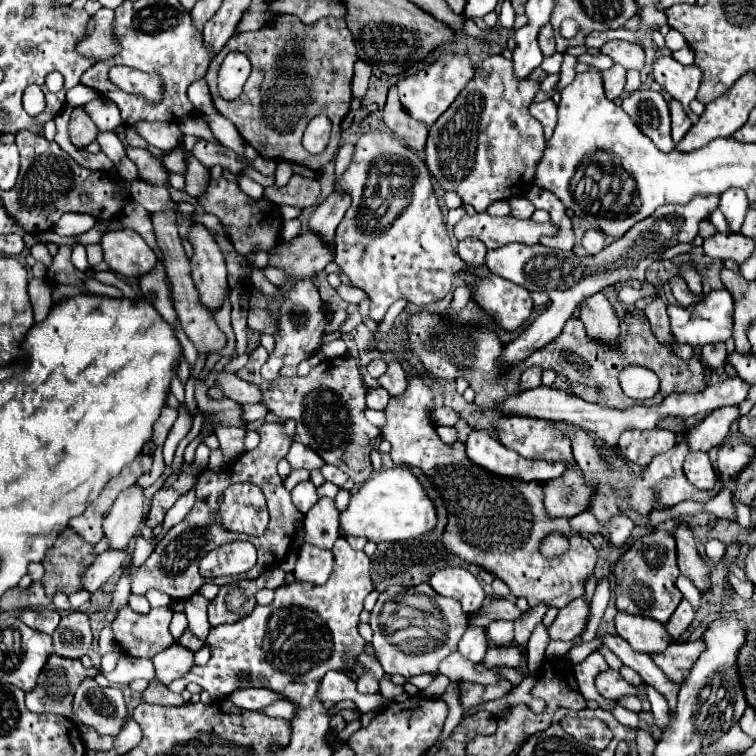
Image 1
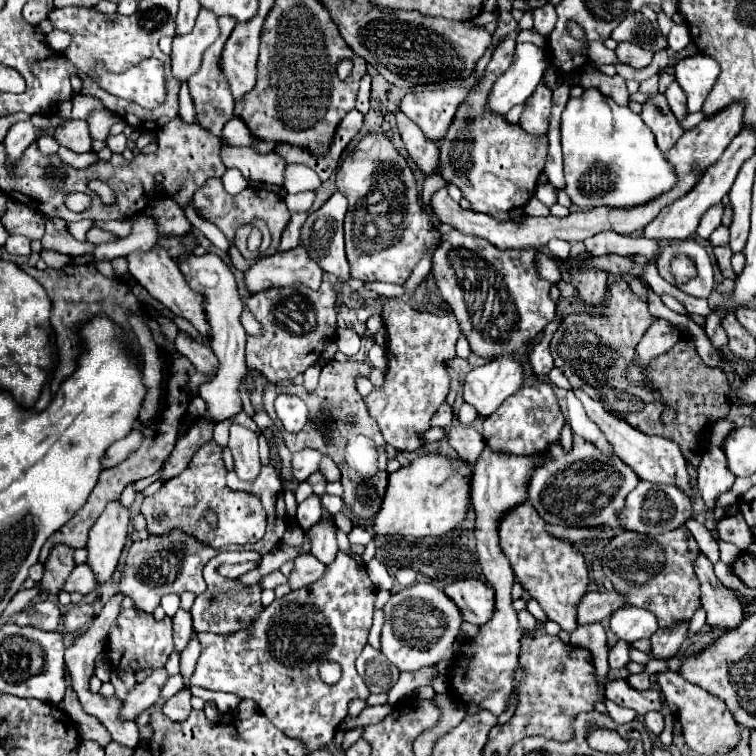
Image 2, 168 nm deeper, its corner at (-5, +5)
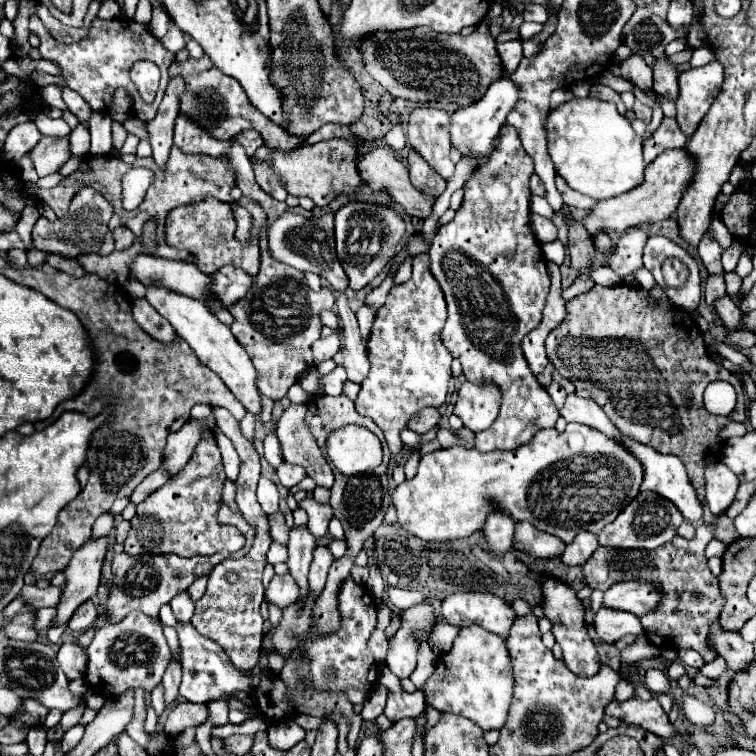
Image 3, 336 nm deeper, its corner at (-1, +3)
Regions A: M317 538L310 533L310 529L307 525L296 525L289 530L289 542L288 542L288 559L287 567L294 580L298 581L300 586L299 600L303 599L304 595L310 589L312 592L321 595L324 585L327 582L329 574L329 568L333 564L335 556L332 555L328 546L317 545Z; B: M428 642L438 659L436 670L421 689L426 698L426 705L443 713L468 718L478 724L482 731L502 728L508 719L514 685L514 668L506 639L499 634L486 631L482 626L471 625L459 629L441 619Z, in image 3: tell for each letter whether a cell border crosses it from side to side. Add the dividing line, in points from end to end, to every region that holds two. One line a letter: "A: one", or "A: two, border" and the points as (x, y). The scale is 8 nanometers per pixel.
A: two, border (316, 544), (312, 550), (312, 558), (306, 577), (309, 588)
B: two, border (460, 629), (451, 647), (438, 656)

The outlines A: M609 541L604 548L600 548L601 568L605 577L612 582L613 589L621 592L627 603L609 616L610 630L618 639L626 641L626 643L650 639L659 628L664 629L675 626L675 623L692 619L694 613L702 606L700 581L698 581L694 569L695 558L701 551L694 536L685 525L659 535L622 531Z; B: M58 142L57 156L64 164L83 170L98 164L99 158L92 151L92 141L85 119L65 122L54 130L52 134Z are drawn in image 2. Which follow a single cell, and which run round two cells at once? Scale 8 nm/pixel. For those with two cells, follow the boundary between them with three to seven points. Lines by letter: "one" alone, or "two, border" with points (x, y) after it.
A: two, border (627, 604), (647, 609), (653, 615), (659, 627)
B: two, border (59, 147), (66, 147), (77, 153), (91, 151)

